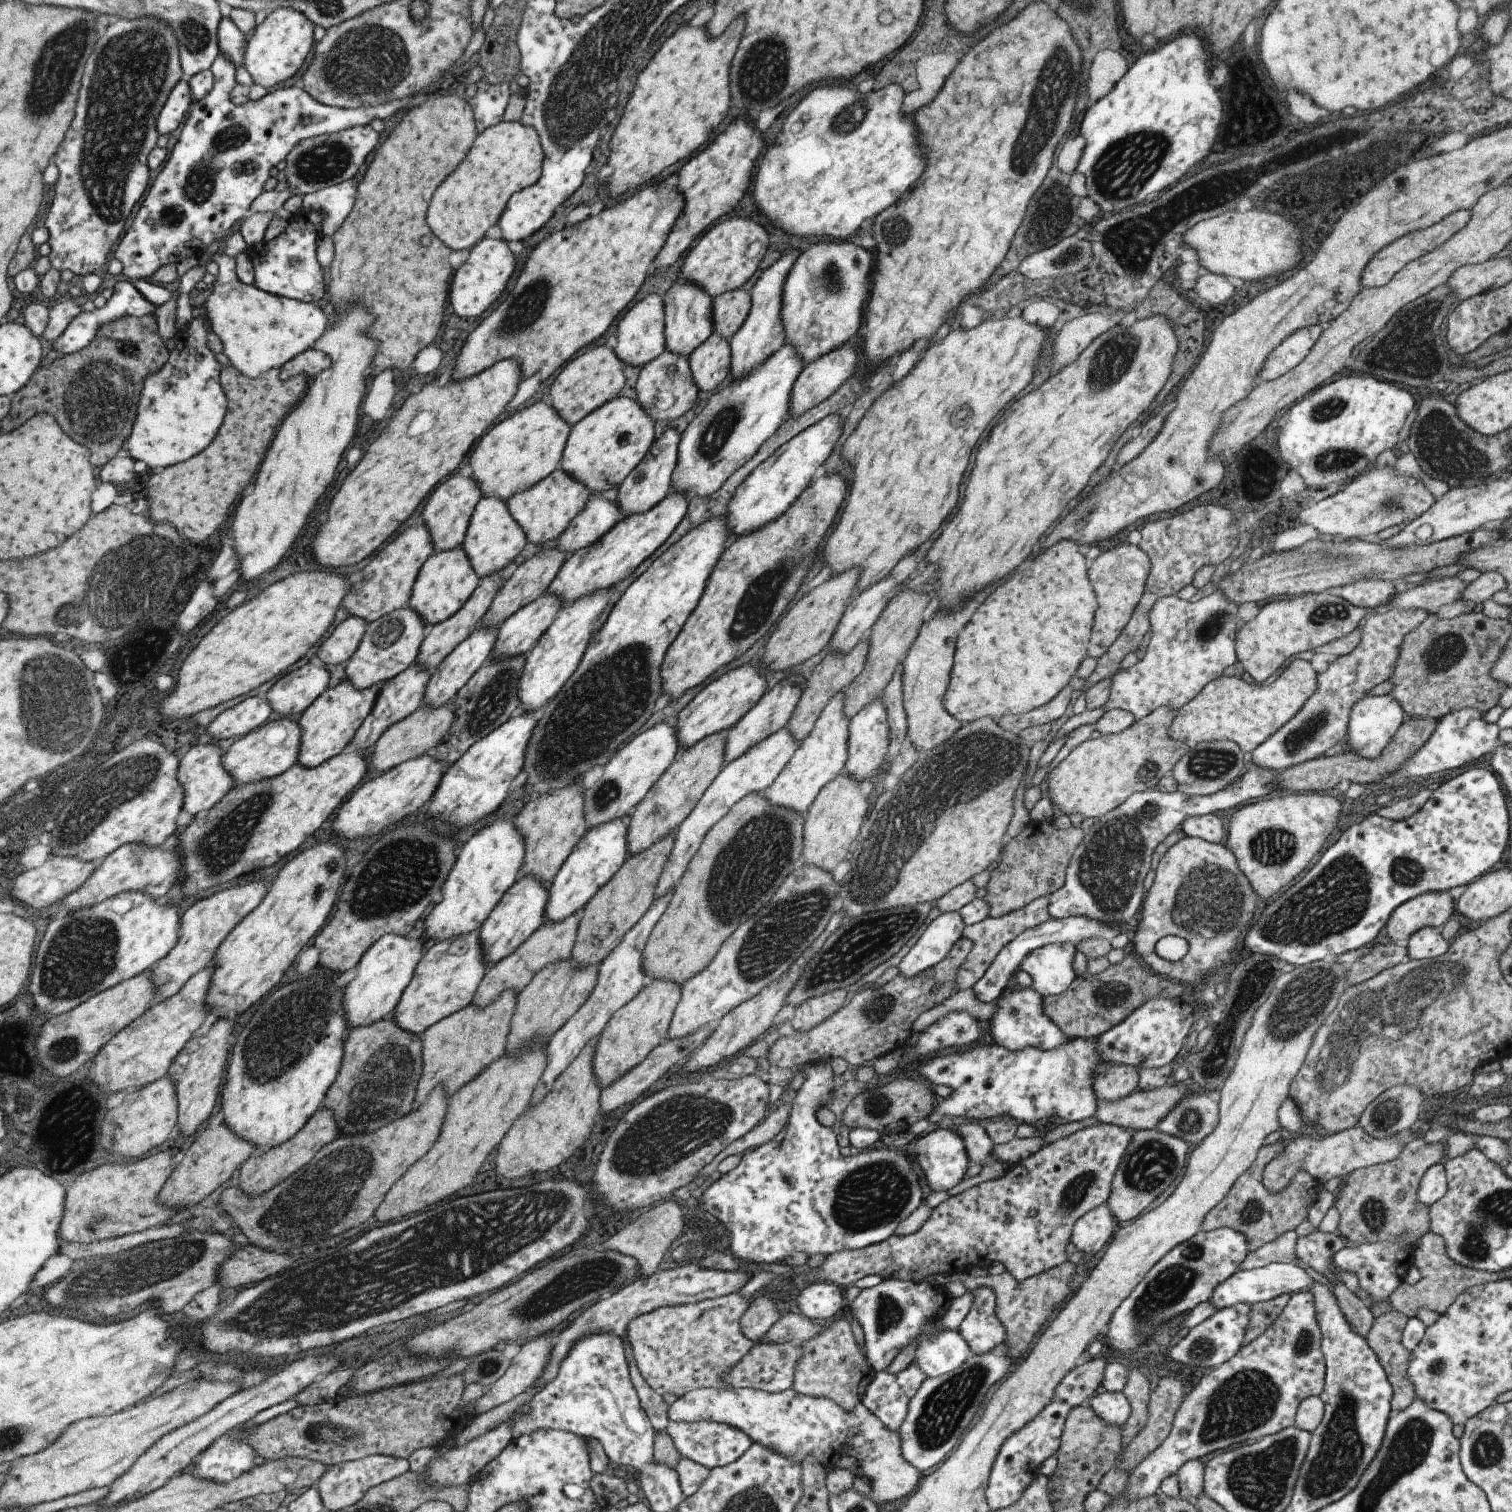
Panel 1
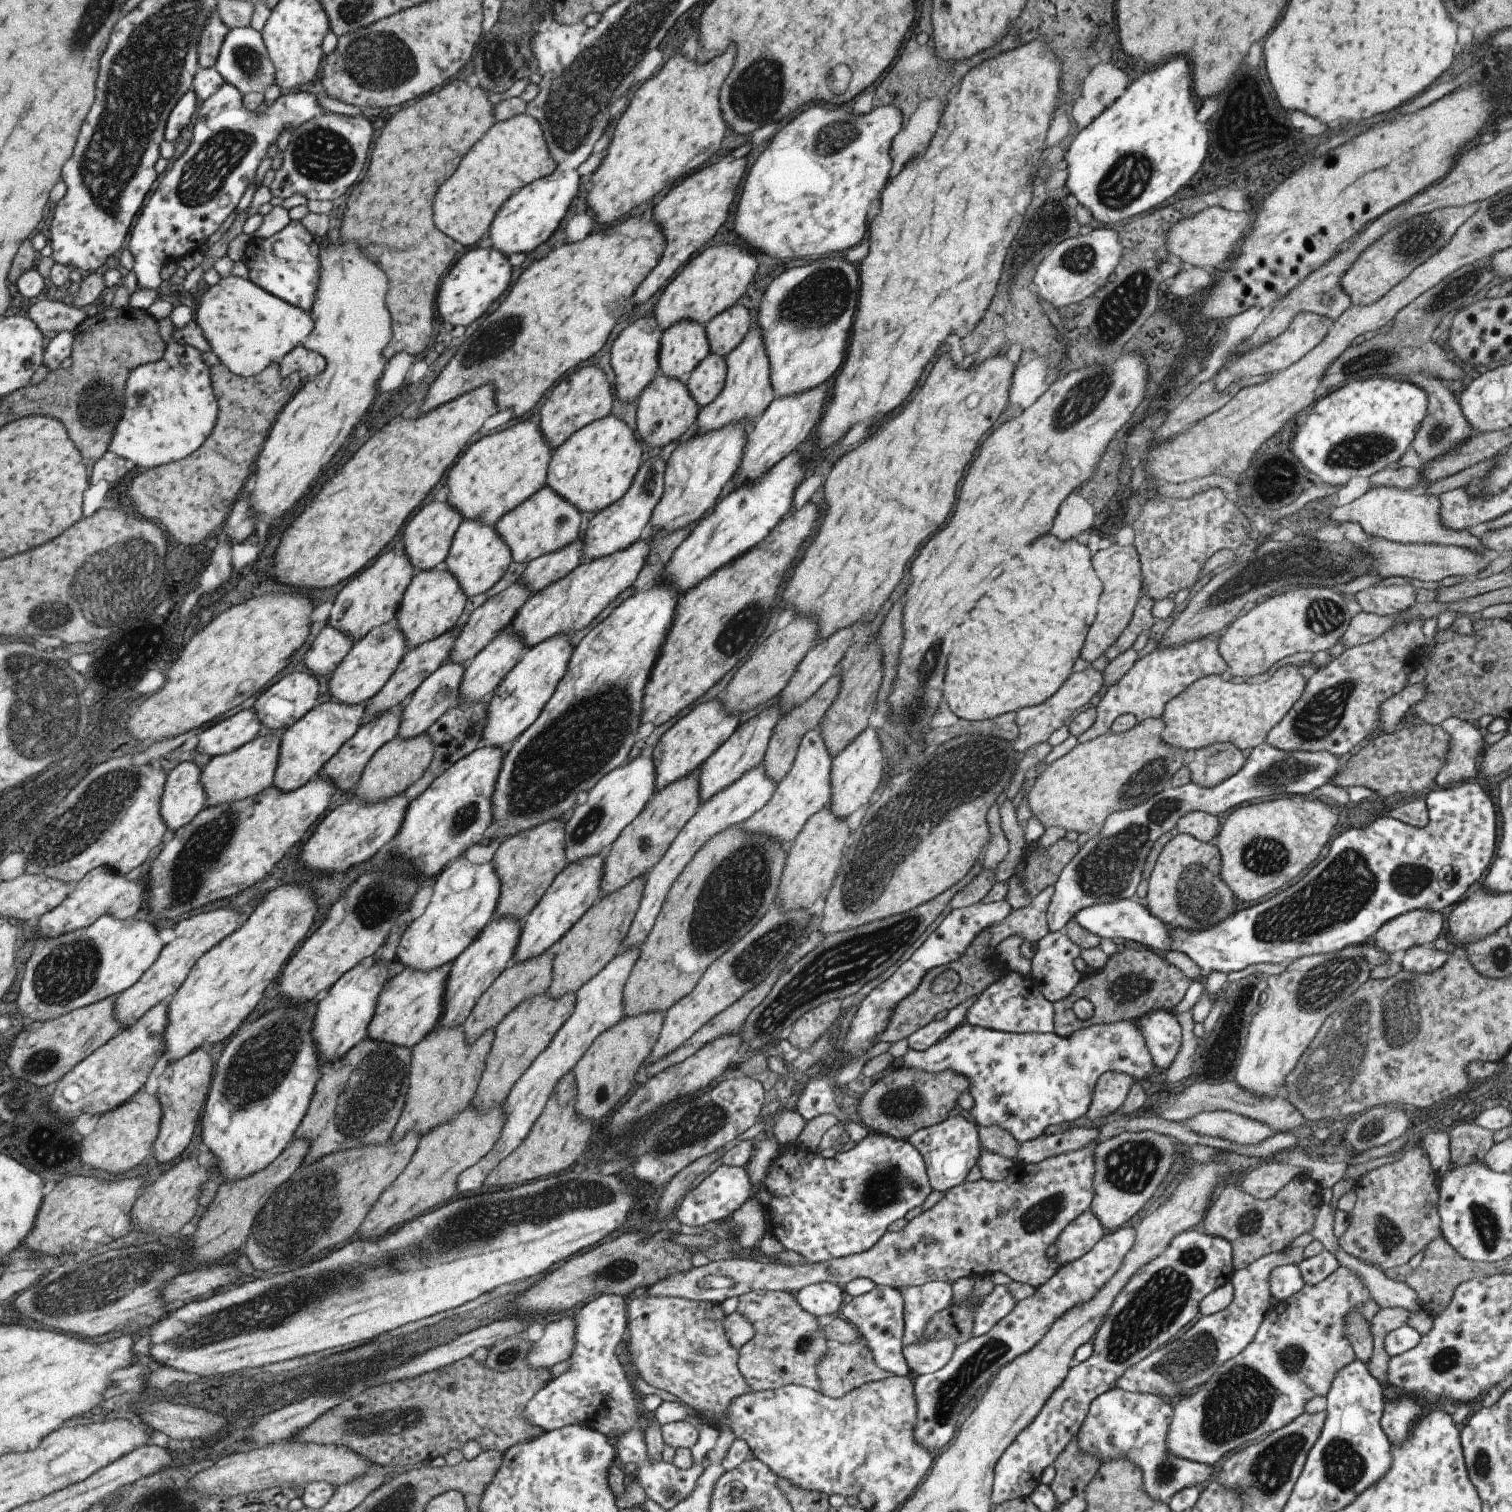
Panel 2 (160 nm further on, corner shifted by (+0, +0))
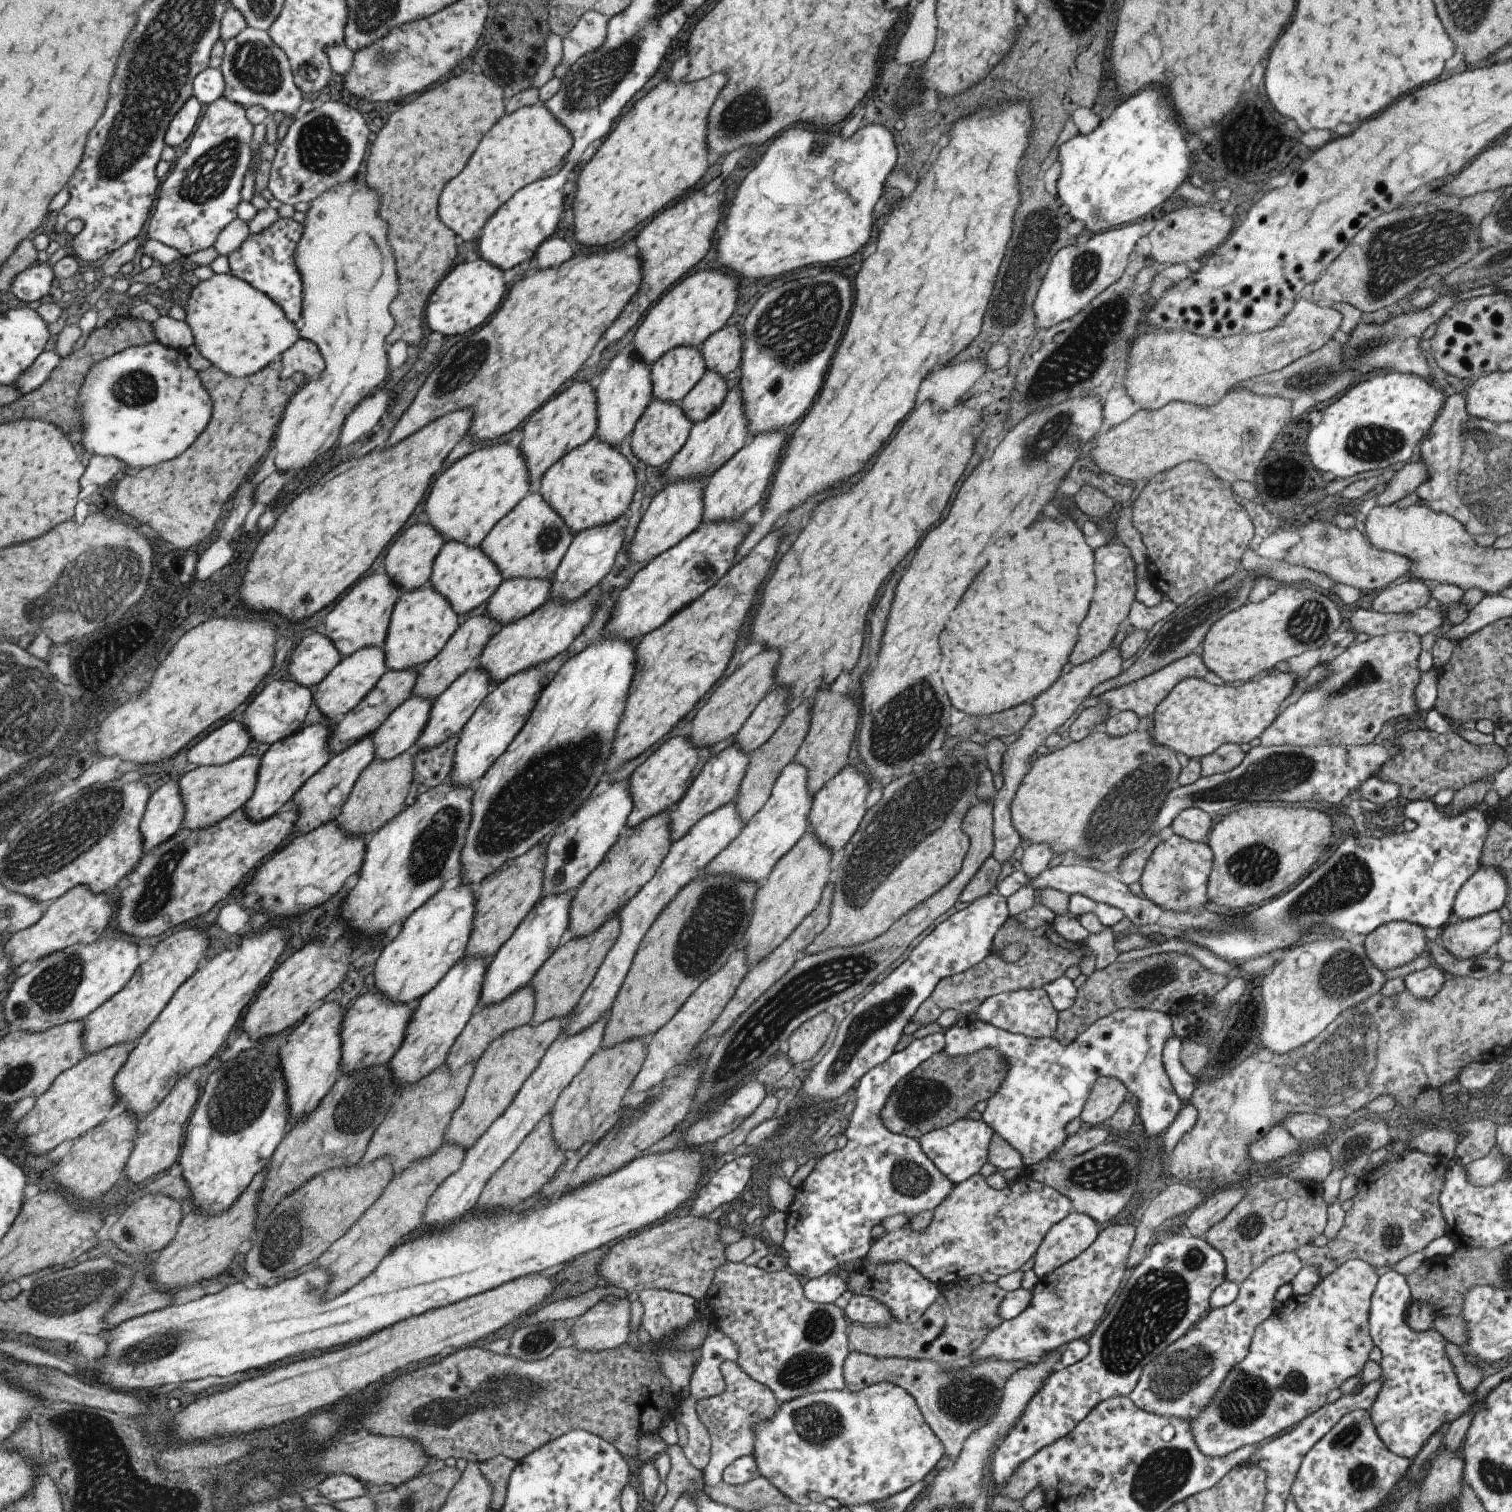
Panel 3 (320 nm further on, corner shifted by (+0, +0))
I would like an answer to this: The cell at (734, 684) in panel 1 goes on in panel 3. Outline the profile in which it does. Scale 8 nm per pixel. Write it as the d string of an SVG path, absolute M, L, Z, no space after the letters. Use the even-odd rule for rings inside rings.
M686 736L673 737L650 754L645 762L627 778L628 793L632 798L632 809L626 818L625 828L637 826L646 818L671 810L690 787L695 776L702 770L702 766L707 760L709 748L697 749L690 744Z

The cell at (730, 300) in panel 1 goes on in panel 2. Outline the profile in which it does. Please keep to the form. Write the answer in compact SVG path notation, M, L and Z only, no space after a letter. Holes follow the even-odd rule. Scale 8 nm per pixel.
M729 307L704 324L709 353L724 358L744 339L749 330L745 308Z

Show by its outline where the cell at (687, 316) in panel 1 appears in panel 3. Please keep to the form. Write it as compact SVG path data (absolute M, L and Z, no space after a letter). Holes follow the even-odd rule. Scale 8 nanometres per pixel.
M675 347L651 366L652 398L678 404L706 371L704 360L695 347Z

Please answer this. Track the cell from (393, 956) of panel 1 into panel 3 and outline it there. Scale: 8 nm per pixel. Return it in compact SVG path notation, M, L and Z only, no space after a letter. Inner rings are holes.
M337 1003L319 1005L292 1032L284 1046L280 1047L281 1068L288 1082L291 1127L316 1109L329 1089L343 1074L340 1066L341 1050L343 1050L340 1030L343 1029L345 1016L347 1016L347 1010L339 1008Z

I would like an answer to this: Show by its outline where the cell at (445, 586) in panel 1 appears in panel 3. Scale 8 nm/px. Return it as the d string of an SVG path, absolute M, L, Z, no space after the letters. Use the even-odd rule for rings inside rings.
M429 583L409 592L400 592L391 609L384 644L381 646L387 670L411 669L430 661L445 646L457 627L457 615Z

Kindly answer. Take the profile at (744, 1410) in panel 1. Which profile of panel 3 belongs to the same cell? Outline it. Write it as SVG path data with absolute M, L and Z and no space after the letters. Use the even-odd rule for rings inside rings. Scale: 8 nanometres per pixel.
M880 1382L858 1391L821 1391L816 1393L807 1393L797 1398L790 1399L788 1403L778 1403L775 1414L769 1421L759 1422L752 1425L754 1432L754 1449L752 1456L755 1459L758 1475L768 1480L785 1498L788 1498L795 1505L805 1505L811 1503L821 1503L825 1498L835 1498L840 1506L867 1505L871 1501L881 1502L885 1497L898 1493L914 1482L921 1481L927 1476L939 1459L944 1455L944 1449L941 1448L940 1440L933 1434L933 1431L927 1426L915 1399L905 1389L894 1385L893 1383Z

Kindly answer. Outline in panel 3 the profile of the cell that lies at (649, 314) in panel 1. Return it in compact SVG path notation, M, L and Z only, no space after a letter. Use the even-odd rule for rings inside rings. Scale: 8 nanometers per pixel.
M626 348L609 361L600 376L599 384L594 389L596 394L594 437L610 447L618 448L622 440L633 430L646 406L653 400L649 365L645 365L635 353L629 352Z

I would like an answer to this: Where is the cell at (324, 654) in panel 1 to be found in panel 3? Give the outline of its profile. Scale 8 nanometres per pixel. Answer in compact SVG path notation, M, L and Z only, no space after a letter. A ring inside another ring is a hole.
M313 633L295 648L286 664L291 680L308 687L323 681L341 660L329 638Z

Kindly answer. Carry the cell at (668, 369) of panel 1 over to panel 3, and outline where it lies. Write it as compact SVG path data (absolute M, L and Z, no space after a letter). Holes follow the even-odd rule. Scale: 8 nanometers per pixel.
M653 398L629 434L631 452L645 466L661 466L681 450L691 425L692 422L681 412L678 404L664 403Z

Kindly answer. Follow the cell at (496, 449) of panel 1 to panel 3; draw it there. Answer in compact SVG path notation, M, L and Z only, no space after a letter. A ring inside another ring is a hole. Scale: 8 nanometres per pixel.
M487 446L471 452L439 474L425 498L426 524L445 541L479 547L491 527L505 516L531 490L524 456L515 446Z

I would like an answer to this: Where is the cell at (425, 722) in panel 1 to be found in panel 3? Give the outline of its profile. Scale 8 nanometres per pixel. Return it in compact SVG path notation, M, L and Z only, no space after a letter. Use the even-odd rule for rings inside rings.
M408 751L388 761L375 761L361 772L352 786L343 808L333 821L349 835L361 835L364 839L384 827L404 809L404 800L412 779L413 756Z

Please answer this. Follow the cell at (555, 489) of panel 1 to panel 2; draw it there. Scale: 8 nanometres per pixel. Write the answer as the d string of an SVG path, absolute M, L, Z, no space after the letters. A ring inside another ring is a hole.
M544 485L519 506L499 518L493 526L502 541L508 545L512 561L527 564L537 557L559 550L577 540L585 520L586 516L571 503L565 502L565 499Z

